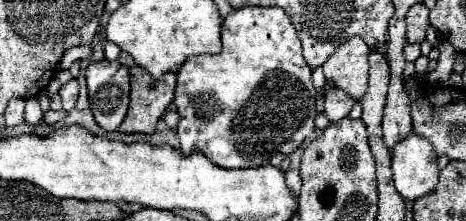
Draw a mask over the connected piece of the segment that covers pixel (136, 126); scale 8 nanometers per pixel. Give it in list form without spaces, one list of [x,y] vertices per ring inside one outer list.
[[[121,53],[119,61],[131,65],[131,101],[125,121],[119,131],[123,133],[153,133],[159,117],[165,113],[167,105],[173,101],[175,73],[163,73],[159,79],[153,79],[145,69],[137,67],[131,55]]]

